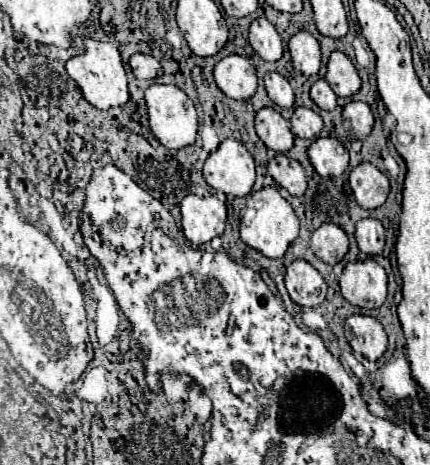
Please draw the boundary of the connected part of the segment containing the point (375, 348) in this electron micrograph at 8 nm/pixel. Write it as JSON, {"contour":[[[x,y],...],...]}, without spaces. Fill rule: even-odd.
{"contour":[[[352,314],[344,322],[344,330],[352,350],[360,352],[368,360],[382,358],[388,348],[388,334],[374,316]]]}

